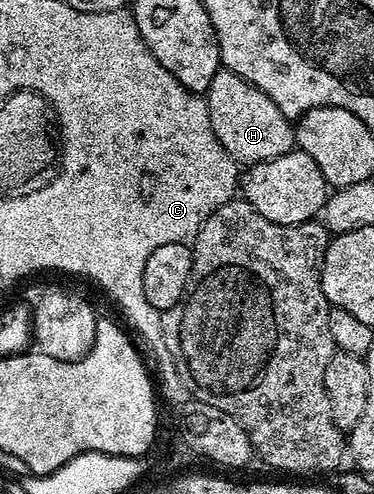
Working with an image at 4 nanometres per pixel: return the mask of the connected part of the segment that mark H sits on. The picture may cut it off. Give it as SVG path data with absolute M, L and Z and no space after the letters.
M221 67L210 78L206 93L210 126L222 142L226 154L236 159L237 165L251 166L270 162L296 148L296 130L291 119L270 100L262 89L242 79L230 69Z

